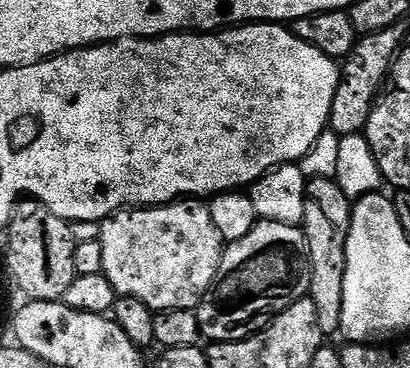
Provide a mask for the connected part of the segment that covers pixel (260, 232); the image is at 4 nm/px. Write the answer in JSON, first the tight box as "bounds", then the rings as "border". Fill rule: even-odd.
{"bounds":[195,220,311,343],"border":[[[257,220],[255,227],[241,241],[231,242],[225,248],[224,258],[218,267],[218,275],[214,275],[214,283],[206,291],[206,295],[195,310],[200,324],[201,338],[215,343],[218,341],[243,341],[245,337],[252,336],[253,327],[267,322],[276,314],[286,311],[286,307],[290,307],[295,301],[301,301],[303,297],[309,296],[311,274],[308,240],[304,237],[303,228],[286,223]]]}

